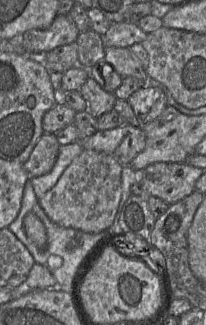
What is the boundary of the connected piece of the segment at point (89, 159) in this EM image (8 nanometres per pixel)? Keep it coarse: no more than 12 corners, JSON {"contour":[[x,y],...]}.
{"contour":[[84,149],[40,200],[54,224],[97,234],[113,224],[122,170]]}

